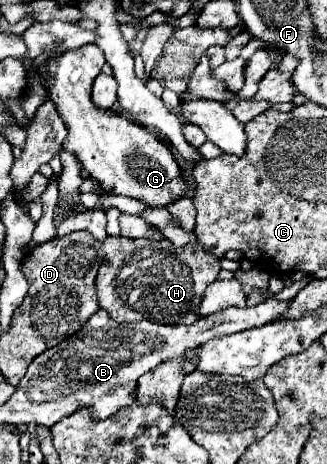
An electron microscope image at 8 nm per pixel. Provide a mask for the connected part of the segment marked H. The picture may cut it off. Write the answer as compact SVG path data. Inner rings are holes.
M107 237L101 245L105 259L101 261L97 275L97 297L99 307L105 309L117 323L131 321L157 321L157 323L193 323L197 321L197 309L201 305L201 297L209 283L217 279L221 271L219 259L205 253L201 243L175 247L171 241L151 241L151 239L127 239L127 237Z

